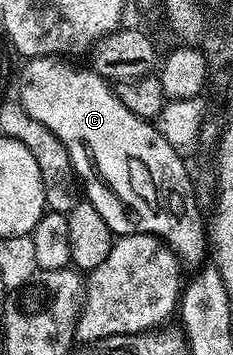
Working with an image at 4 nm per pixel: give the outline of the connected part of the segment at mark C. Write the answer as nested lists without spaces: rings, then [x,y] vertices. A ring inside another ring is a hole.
[[[34,56],[25,59],[23,63],[24,69],[20,72],[20,93],[18,93],[18,99],[20,105],[22,105],[26,110],[28,117],[30,117],[34,122],[42,122],[42,126],[49,128],[49,130],[56,135],[58,142],[63,146],[63,148],[66,147],[66,142],[68,142],[68,144],[72,144],[72,146],[76,146],[78,142],[82,142],[82,146],[84,146],[84,154],[86,154],[88,164],[90,164],[90,170],[92,170],[92,176],[94,176],[94,178],[96,178],[102,186],[106,186],[106,188],[114,188],[114,178],[112,177],[113,160],[114,163],[121,164],[120,172],[122,175],[128,176],[126,180],[129,185],[134,182],[139,182],[140,180],[150,180],[150,184],[144,184],[144,186],[148,186],[148,188],[152,186],[154,190],[156,190],[156,188],[160,188],[158,192],[135,192],[131,187],[127,189],[125,195],[126,198],[124,200],[124,208],[128,211],[129,222],[132,223],[132,225],[130,225],[131,231],[148,232],[151,236],[158,236],[164,241],[165,244],[168,245],[169,248],[172,249],[173,252],[176,253],[177,257],[179,257],[185,265],[196,263],[196,265],[199,265],[201,263],[199,260],[204,254],[204,244],[206,248],[206,222],[204,224],[199,214],[196,213],[196,196],[192,193],[192,180],[188,177],[187,166],[184,165],[184,162],[186,162],[185,157],[179,152],[176,152],[175,147],[165,138],[163,133],[160,132],[159,127],[157,127],[155,123],[139,117],[138,114],[131,113],[130,110],[127,109],[126,105],[119,100],[117,93],[114,91],[113,85],[109,83],[109,81],[103,80],[98,73],[93,72],[91,67],[84,66],[84,68],[75,68],[75,66],[72,65],[75,63],[69,62],[64,58],[57,58],[55,56]]]

